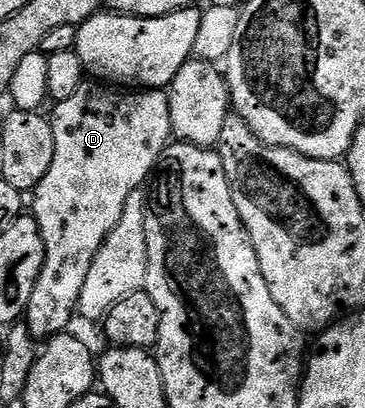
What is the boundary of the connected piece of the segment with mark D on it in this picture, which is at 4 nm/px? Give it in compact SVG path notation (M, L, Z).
M93 81L82 85L75 97L67 97L67 101L52 108L55 157L51 161L47 177L39 181L37 190L31 195L31 199L34 199L31 214L45 241L45 264L23 316L25 326L38 341L48 340L70 330L69 322L73 315L75 319L78 314L83 285L87 285L87 275L91 273L91 265L99 249L115 225L119 225L127 201L140 192L137 190L144 185L145 178L148 175L150 178L156 172L157 163L171 142L173 126L168 94L161 89L137 89L132 92L134 95L124 95L123 92L125 91Z

